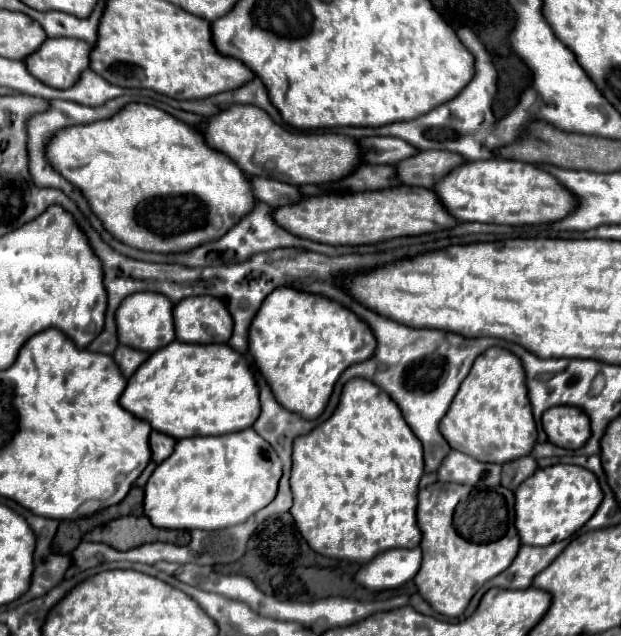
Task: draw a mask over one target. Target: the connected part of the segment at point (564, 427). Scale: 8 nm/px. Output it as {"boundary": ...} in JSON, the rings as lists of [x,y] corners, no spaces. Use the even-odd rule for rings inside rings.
{"boundary":[[[555,406],[543,414],[543,430],[549,442],[561,448],[577,450],[591,436],[589,418],[575,406]]]}

